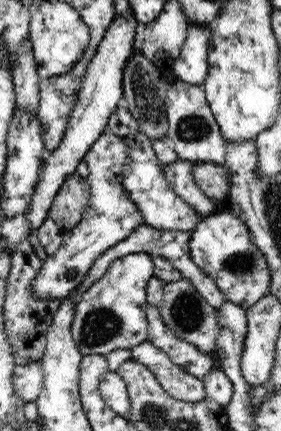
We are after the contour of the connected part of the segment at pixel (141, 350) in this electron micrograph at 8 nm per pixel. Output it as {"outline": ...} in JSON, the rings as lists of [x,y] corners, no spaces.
{"outline":[[[150,341],[142,342],[130,351],[132,360],[146,365],[172,398],[186,402],[202,402],[207,398],[202,379],[182,370]]]}

